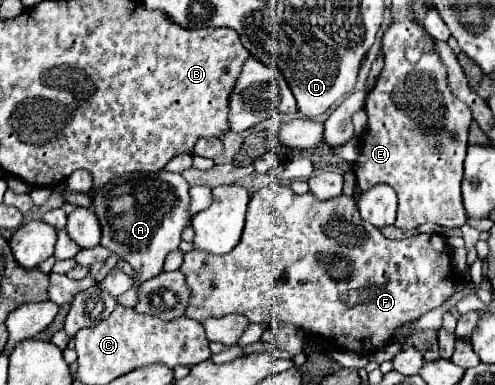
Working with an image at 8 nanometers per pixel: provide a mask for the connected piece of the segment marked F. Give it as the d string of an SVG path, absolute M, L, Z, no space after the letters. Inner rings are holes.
M272 182L270 186L264 186L260 188L250 204L248 204L248 212L246 212L246 226L244 226L244 232L242 232L242 238L238 242L238 246L228 252L228 254L222 254L222 256L212 256L212 254L206 254L206 252L200 252L200 250L192 250L184 256L184 264L180 268L182 274L186 274L186 282L192 290L190 294L190 302L188 302L188 308L186 308L186 316L188 318L194 318L198 322L210 318L210 316L226 316L226 314L242 314L246 316L250 322L258 322L258 324L266 324L270 328L278 326L280 322L284 324L292 324L308 334L316 334L316 336L324 336L324 338L330 338L334 342L338 342L340 346L348 348L348 350L354 350L358 354L364 354L364 356L370 356L374 354L376 350L372 348L382 348L386 346L392 338L394 338L394 332L406 324L406 322L412 322L412 320L418 320L422 314L438 308L454 290L456 290L456 280L452 276L452 262L450 262L450 248L444 244L442 236L440 234L418 234L418 236L412 236L412 238L404 238L404 240L388 240L386 236L382 236L382 232L376 228L376 226L370 226L366 222L362 222L360 214L358 214L358 208L356 208L356 202L354 198L348 198L348 196L338 196L338 198L332 198L332 200L318 200L314 194L306 192L302 196L294 194L290 190L290 186L284 186L280 182Z

